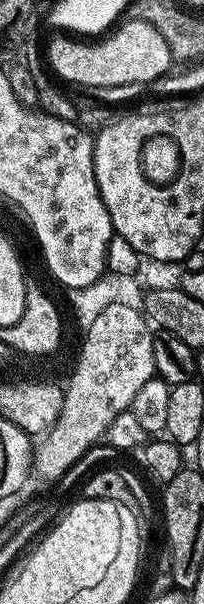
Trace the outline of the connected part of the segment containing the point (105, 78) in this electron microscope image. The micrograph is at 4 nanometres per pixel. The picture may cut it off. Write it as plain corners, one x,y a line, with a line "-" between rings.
135,18
127,21
127,24
119,23
101,38
71,38
66,34
54,34
56,36
51,38
50,45
44,48
49,71
70,84
80,84
83,89
90,86
121,86
125,83
146,86
165,76
171,71
172,57
168,42
164,42
160,30
146,21

